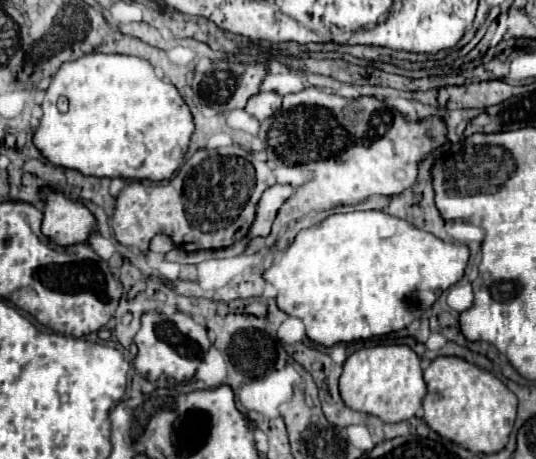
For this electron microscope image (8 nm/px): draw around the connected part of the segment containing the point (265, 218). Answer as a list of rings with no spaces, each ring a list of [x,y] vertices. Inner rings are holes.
[[[275,184],[269,190],[263,192],[259,204],[257,204],[257,212],[255,212],[255,222],[249,230],[249,236],[267,236],[271,232],[271,224],[277,216],[277,210],[281,208],[281,204],[293,194],[293,188],[287,184]]]

